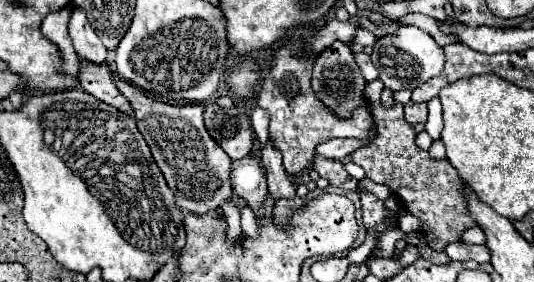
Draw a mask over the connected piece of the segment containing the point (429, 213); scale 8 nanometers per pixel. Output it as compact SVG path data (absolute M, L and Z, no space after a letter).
M372 105L372 113L378 127L378 135L370 145L360 147L356 153L352 153L352 161L366 171L368 179L390 187L390 191L404 205L404 209L422 221L422 233L426 235L428 245L434 251L442 251L446 245L460 241L466 229L476 227L476 221L470 217L462 181L452 169L450 161L434 161L430 159L428 151L422 151L414 143L416 133L412 131L412 125L404 121L402 105L394 105L392 109Z

